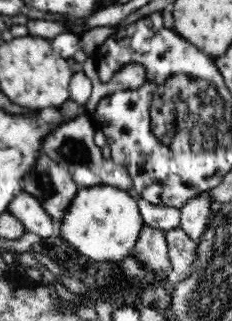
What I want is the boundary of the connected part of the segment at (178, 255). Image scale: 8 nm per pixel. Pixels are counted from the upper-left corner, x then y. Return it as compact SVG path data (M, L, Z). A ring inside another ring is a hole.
M180 227L165 231L164 235L168 246L168 257L175 274L179 278L189 276L193 272L198 244Z

